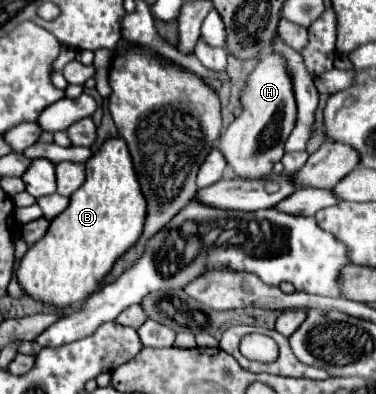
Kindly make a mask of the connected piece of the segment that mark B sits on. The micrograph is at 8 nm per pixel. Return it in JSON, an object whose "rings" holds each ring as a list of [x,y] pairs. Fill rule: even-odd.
{"rings":[[[121,138],[107,140],[103,148],[93,154],[91,160],[87,160],[87,180],[71,196],[71,204],[67,206],[67,210],[51,220],[47,234],[37,244],[33,244],[21,258],[21,264],[17,268],[19,286],[25,294],[51,308],[79,304],[111,272],[113,262],[139,240],[145,224],[145,210],[147,204],[141,194],[141,186],[137,182],[127,144]]]}

